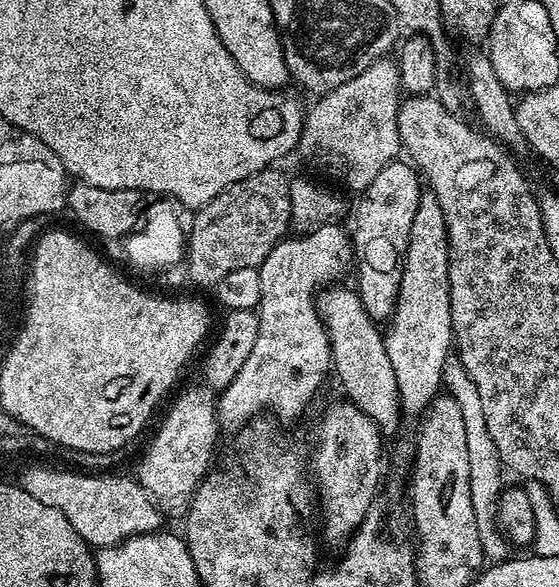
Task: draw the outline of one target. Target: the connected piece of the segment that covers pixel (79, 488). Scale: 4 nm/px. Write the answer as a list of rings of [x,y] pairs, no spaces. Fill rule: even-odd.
[[[46,466],[30,468],[21,478],[18,478],[19,487],[22,487],[26,493],[31,494],[38,502],[43,503],[44,506],[60,510],[68,518],[68,522],[72,523],[72,528],[91,547],[99,548],[122,543],[123,540],[129,537],[155,532],[161,527],[161,512],[137,479],[126,476],[112,476],[114,474],[110,472],[81,472],[68,468],[64,469],[66,470],[56,470]]]

